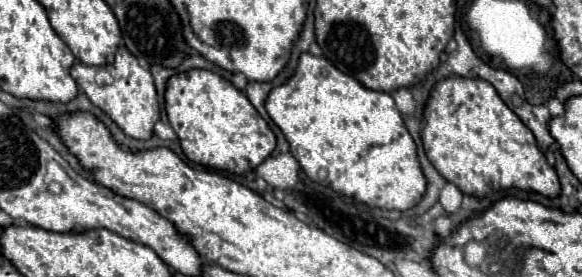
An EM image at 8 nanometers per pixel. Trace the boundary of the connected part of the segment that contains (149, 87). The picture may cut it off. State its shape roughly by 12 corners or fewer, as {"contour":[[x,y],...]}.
{"contour":[[125,46],[71,76],[127,136],[161,118],[153,76]]}

